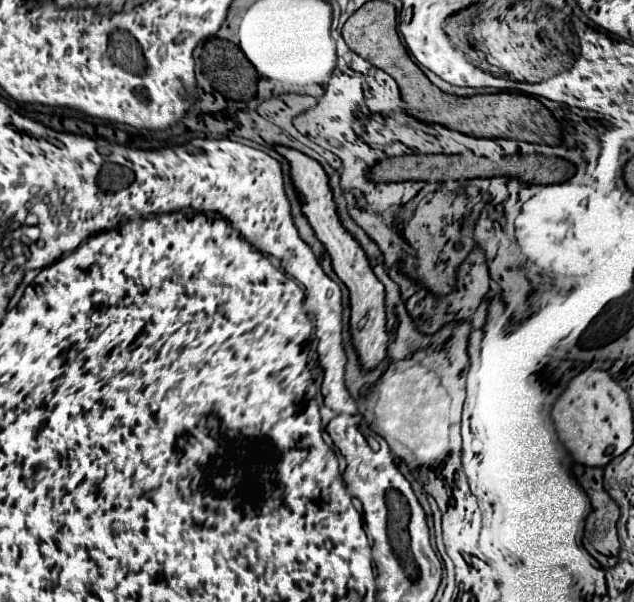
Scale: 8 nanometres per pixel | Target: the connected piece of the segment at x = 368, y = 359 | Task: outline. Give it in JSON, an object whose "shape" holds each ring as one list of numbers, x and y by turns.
{"shape":[[276,146,276,150,288,158,290,162,290,174,294,180,294,186,302,198,302,212,308,218,310,226,314,228,318,240,324,244,324,248,328,250,330,258,332,258,332,268,336,272,336,276,348,286,350,290,350,306,352,306,352,320,350,320,350,328,352,328,352,338,354,338,354,346,358,350,362,368,370,370,374,366,378,366,384,358,386,358,386,342,388,342,388,334,386,334,386,294,384,294,384,286,382,282,374,276,368,256,364,252,364,248,360,246,360,242,342,226,338,210,336,210,336,202,332,196,332,188,328,184,328,176,324,172,324,168,312,160,310,156,292,150,292,148,284,148,284,146]]}

